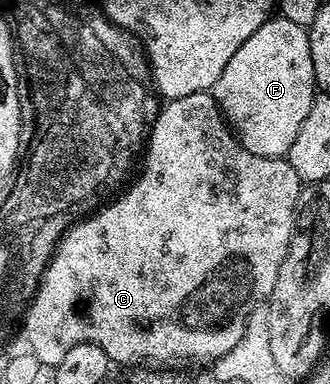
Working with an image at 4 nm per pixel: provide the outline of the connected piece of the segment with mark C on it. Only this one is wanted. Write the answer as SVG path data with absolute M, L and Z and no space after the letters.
M210 92L170 98L155 116L151 135L147 138L145 156L141 161L141 172L130 182L129 188L86 219L71 225L59 241L21 321L21 325L27 328L27 341L31 344L28 345L29 351L37 355L37 359L45 367L59 365L61 359L65 359L65 351L69 351L69 347L86 341L101 347L101 351L105 351L105 355L116 366L127 365L130 361L139 361L135 363L146 363L151 367L175 363L171 361L210 363L227 351L233 351L233 347L237 347L240 342L241 335L245 335L249 315L253 314L253 309L258 305L264 304L273 291L277 273L289 251L290 239L295 231L295 204L300 188L297 171L289 167L286 159L262 157L253 155L253 151L245 151Z

